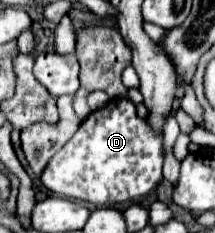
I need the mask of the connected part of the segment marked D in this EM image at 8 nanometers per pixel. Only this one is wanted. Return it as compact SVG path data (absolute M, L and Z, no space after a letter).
M114 98L106 108L92 112L80 124L76 134L48 162L40 180L56 196L70 198L70 200L84 200L94 206L114 208L118 204L126 204L140 196L150 194L156 188L156 184L162 180L162 160L164 160L162 136L154 134L152 128L146 124L146 120L138 118L136 108L128 98Z

